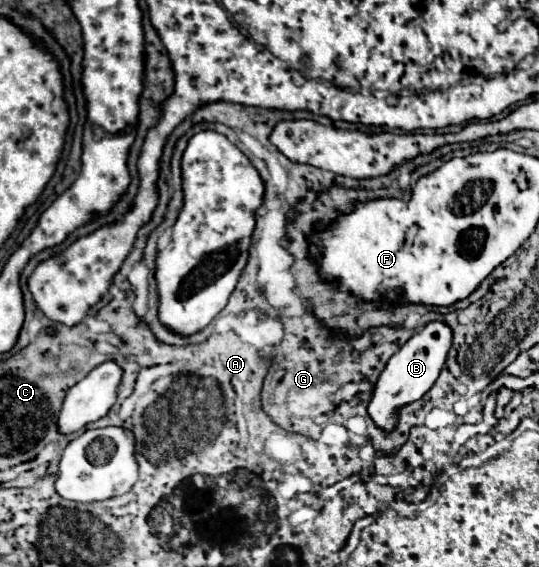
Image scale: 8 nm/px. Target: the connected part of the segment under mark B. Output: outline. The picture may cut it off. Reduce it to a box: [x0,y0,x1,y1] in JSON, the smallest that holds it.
[367,323,451,433]

